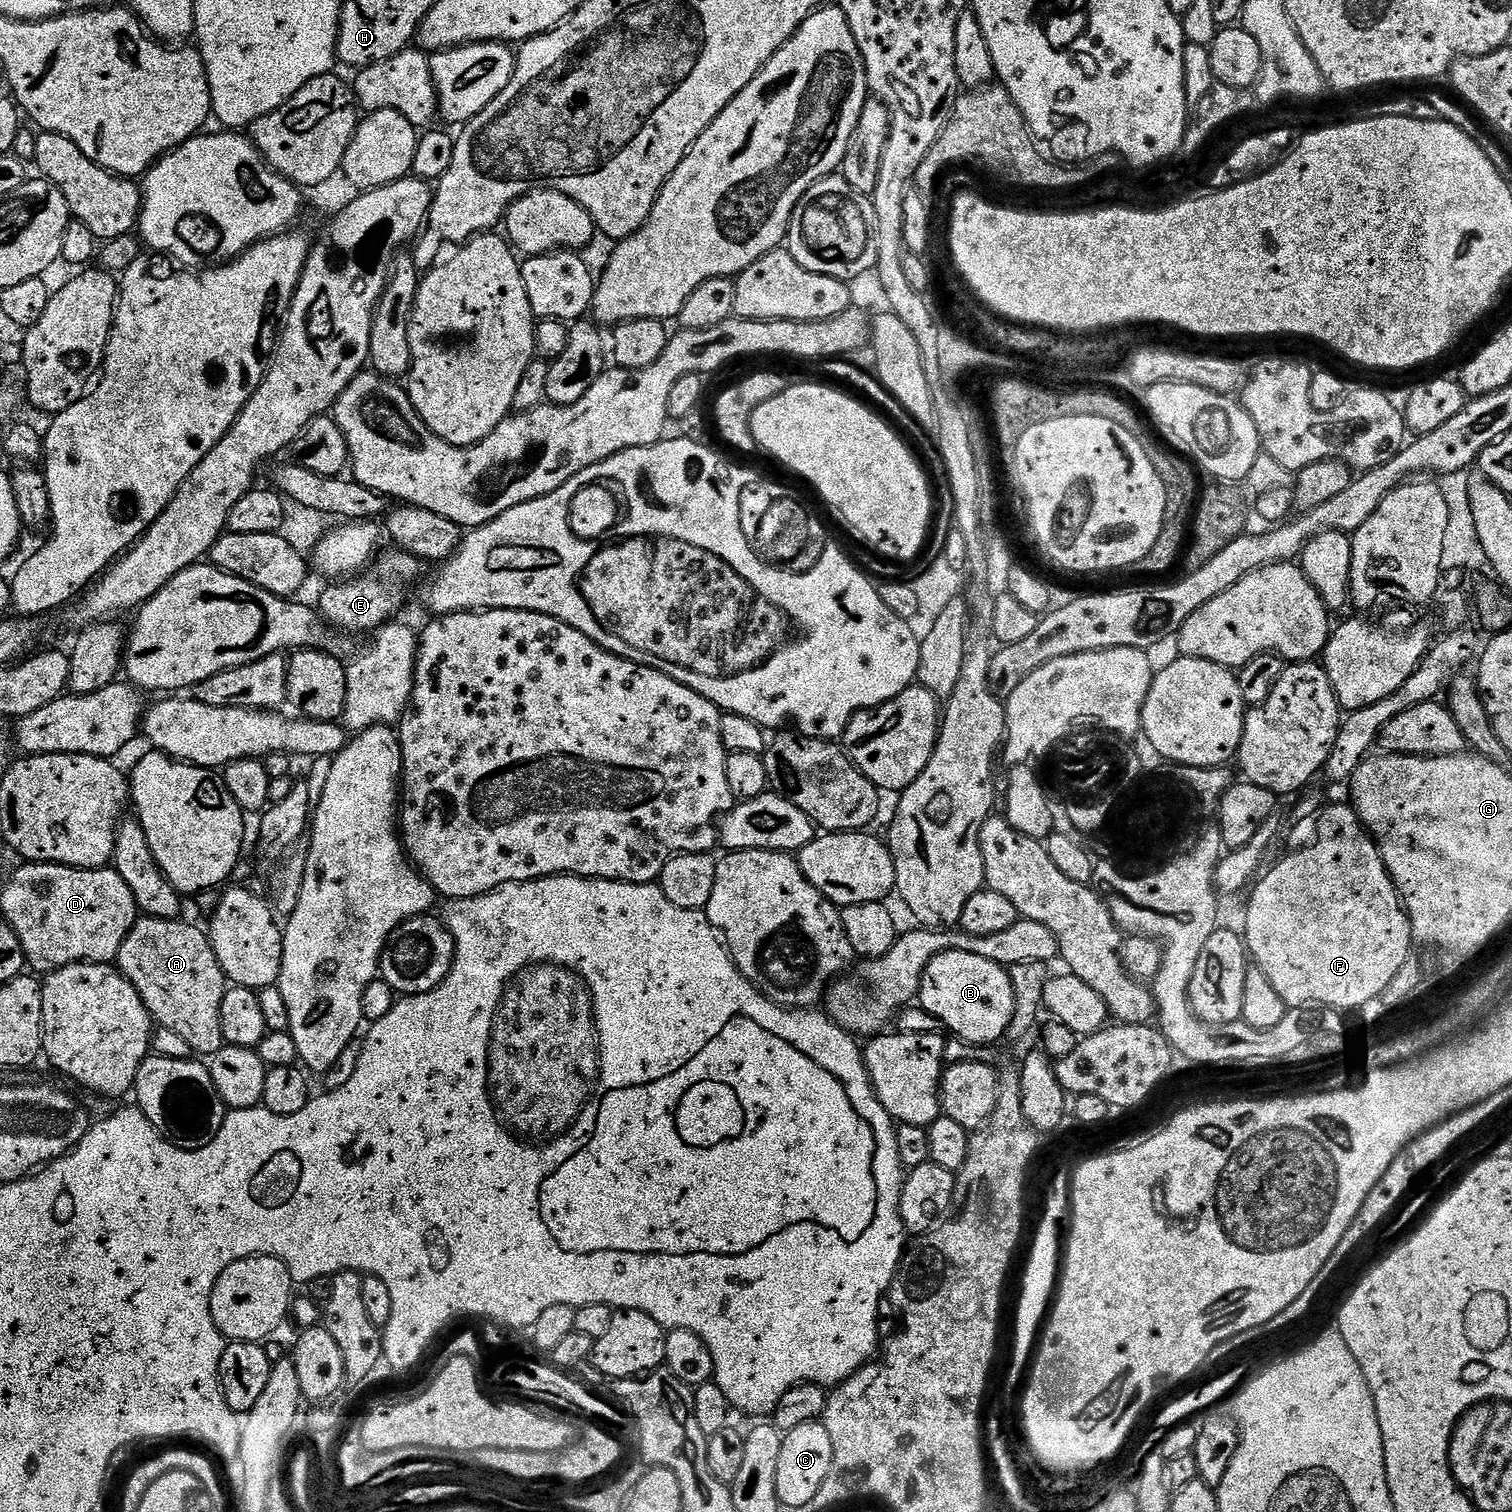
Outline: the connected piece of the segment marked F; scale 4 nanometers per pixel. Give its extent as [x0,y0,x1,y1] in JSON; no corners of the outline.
[1242,802,1414,1010]

